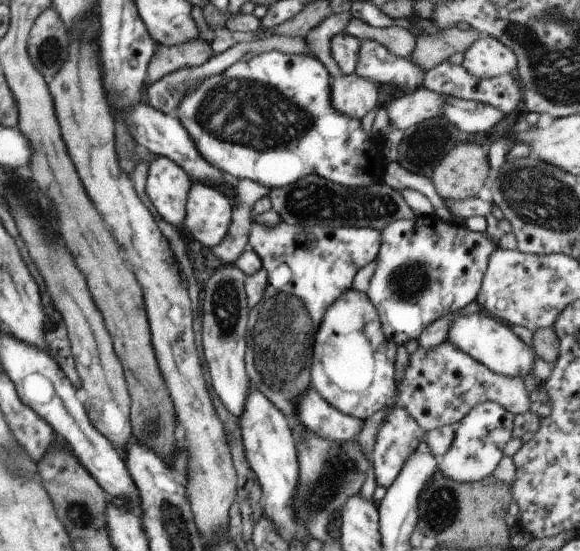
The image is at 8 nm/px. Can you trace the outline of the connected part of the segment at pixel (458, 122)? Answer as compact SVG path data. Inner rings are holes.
M454 97L446 99L446 105L440 109L440 113L442 113L440 115L442 119L448 119L452 125L456 125L460 131L466 131L466 133L486 131L506 116L502 111L486 103Z

